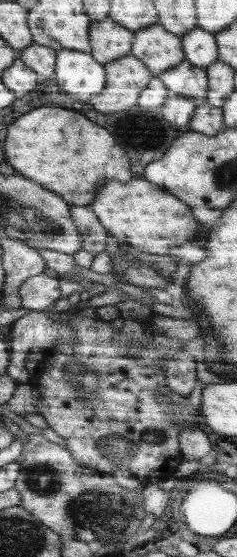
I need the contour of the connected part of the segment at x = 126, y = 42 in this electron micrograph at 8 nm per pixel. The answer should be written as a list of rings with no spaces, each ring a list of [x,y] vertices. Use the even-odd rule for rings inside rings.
[[[111,17],[93,21],[91,25],[91,54],[97,62],[107,64],[128,56],[132,49],[134,31],[115,23]]]

